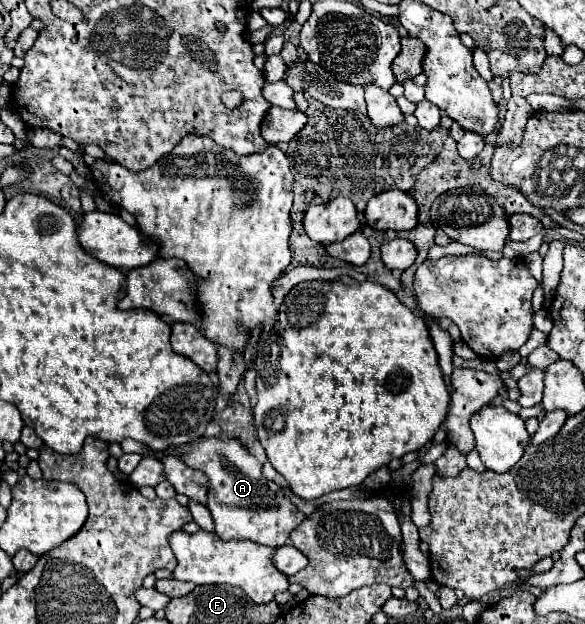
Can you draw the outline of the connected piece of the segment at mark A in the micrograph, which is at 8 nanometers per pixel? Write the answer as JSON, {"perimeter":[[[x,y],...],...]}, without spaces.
{"perimeter":[[[201,437],[193,443],[153,451],[155,457],[179,457],[191,469],[199,469],[209,479],[207,509],[215,521],[215,533],[229,539],[251,539],[269,547],[281,547],[287,543],[289,533],[297,527],[305,515],[285,497],[275,481],[263,477],[263,465],[249,453],[249,449],[235,437]]]}

